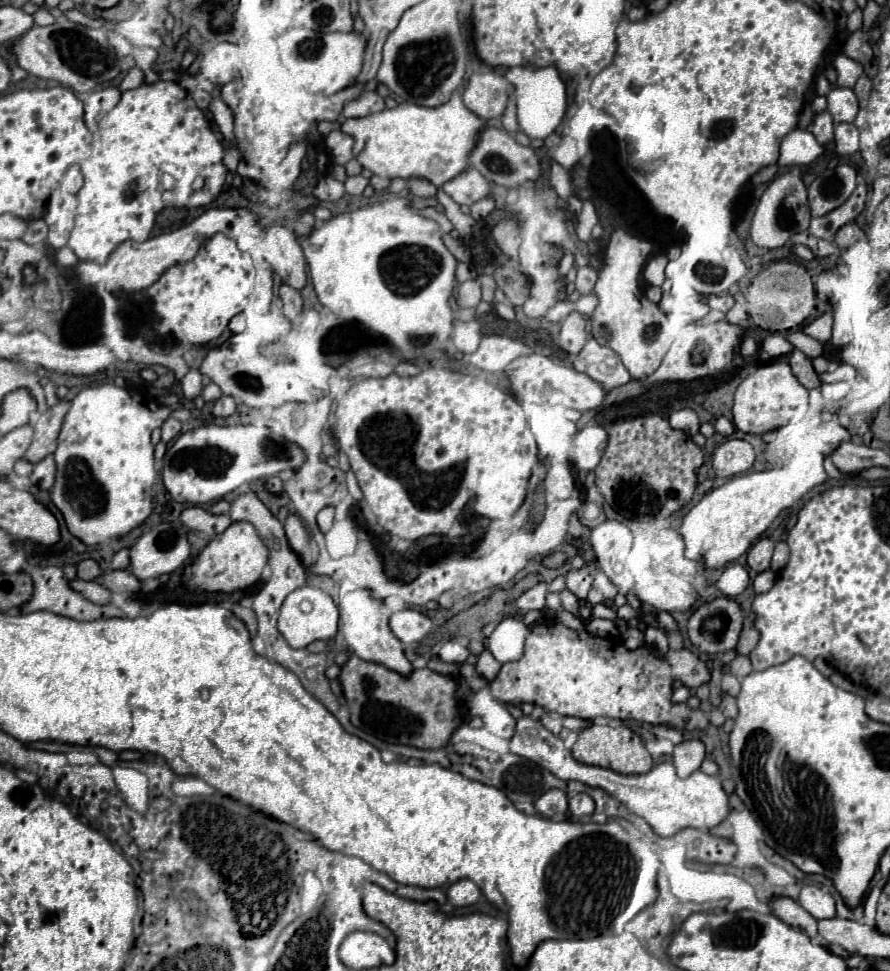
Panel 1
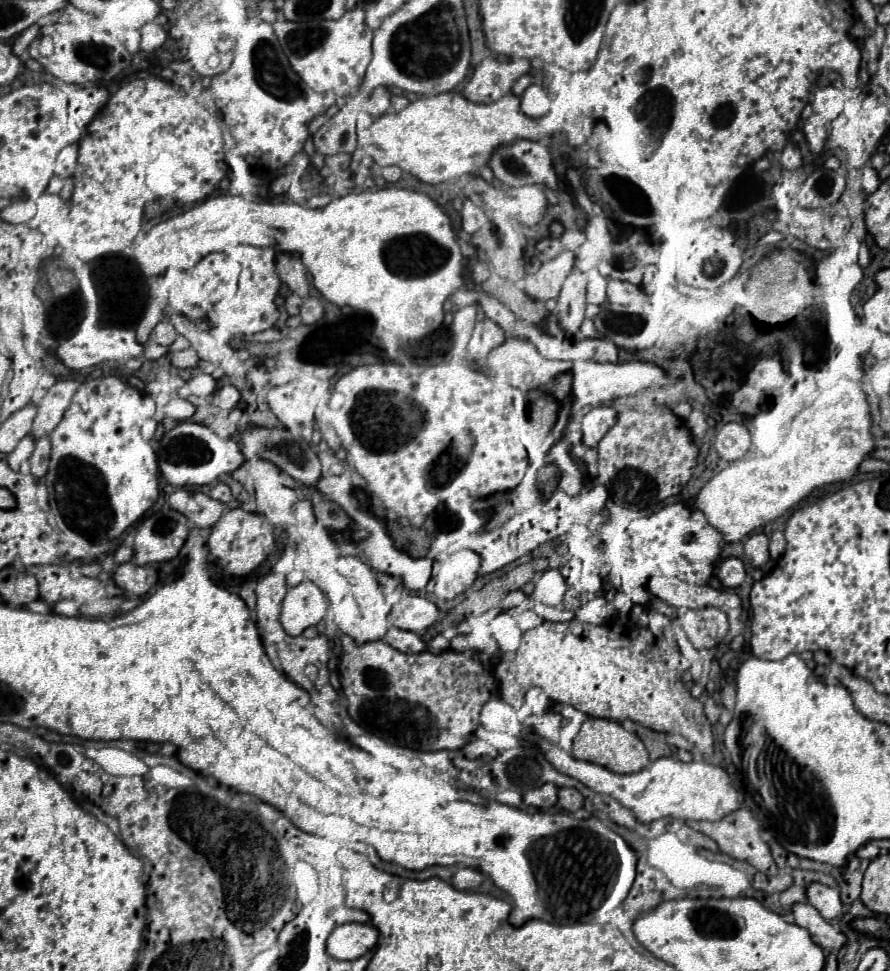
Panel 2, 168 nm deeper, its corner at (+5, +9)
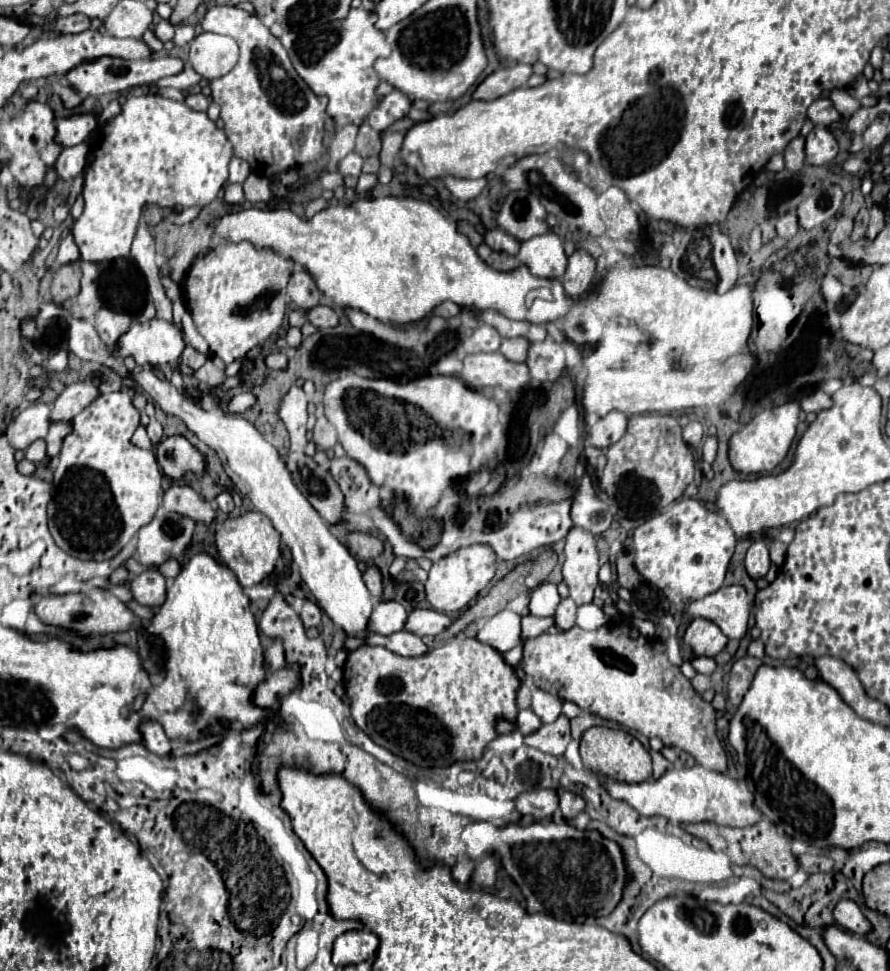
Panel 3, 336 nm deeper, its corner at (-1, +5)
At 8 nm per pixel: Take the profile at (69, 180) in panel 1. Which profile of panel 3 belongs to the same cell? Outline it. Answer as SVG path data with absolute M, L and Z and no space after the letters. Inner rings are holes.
M80 143L80 145L74 145L74 147L62 147L56 163L54 163L54 169L56 173L66 179L66 181L72 181L76 175L80 175L86 167L86 159L88 159L88 145L86 143Z

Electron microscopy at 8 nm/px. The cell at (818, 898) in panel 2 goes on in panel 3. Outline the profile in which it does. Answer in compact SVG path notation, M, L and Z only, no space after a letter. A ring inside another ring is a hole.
M842 899L836 905L834 919L836 919L836 923L842 929L846 929L846 931L850 931L854 935L860 935L860 937L866 937L872 931L870 921L864 917L864 913L860 911L860 907L854 901L850 901L850 899Z

